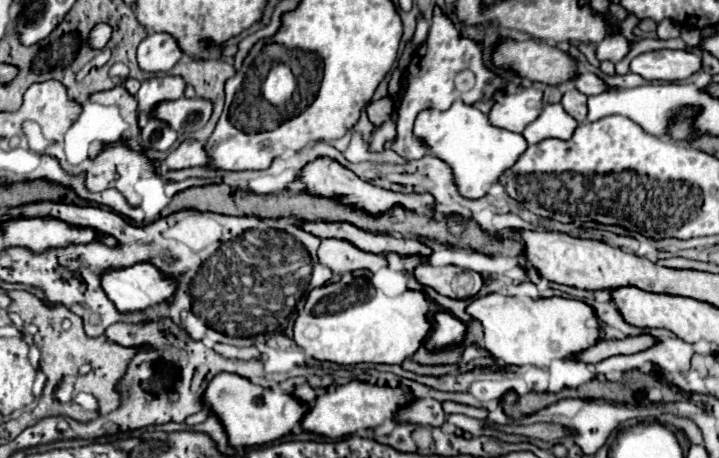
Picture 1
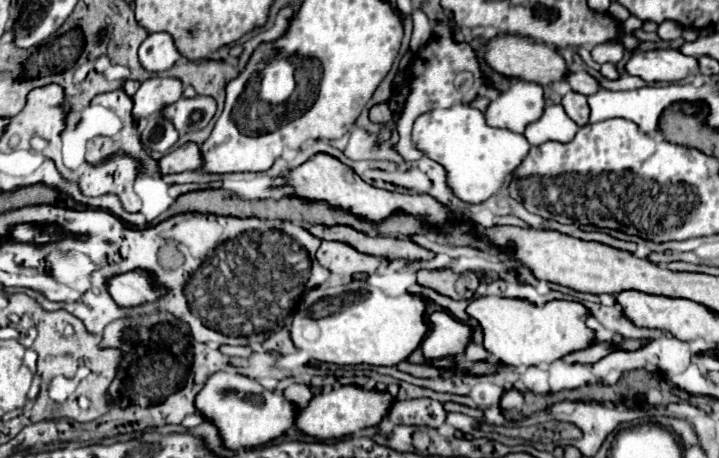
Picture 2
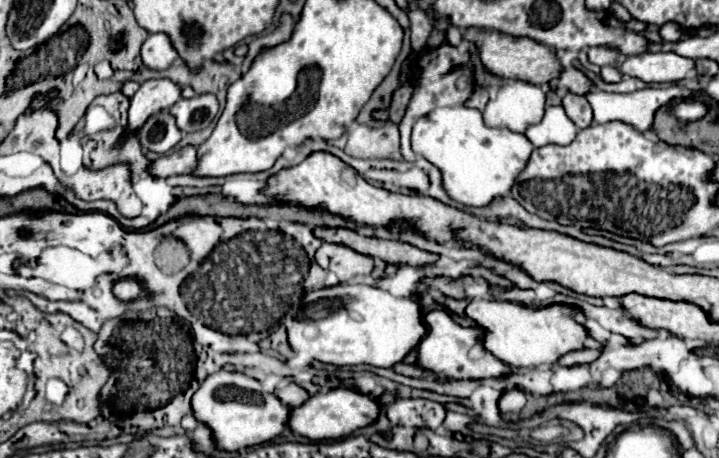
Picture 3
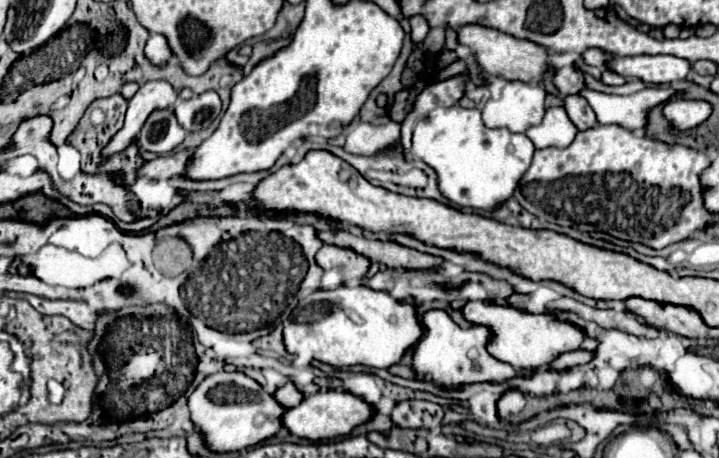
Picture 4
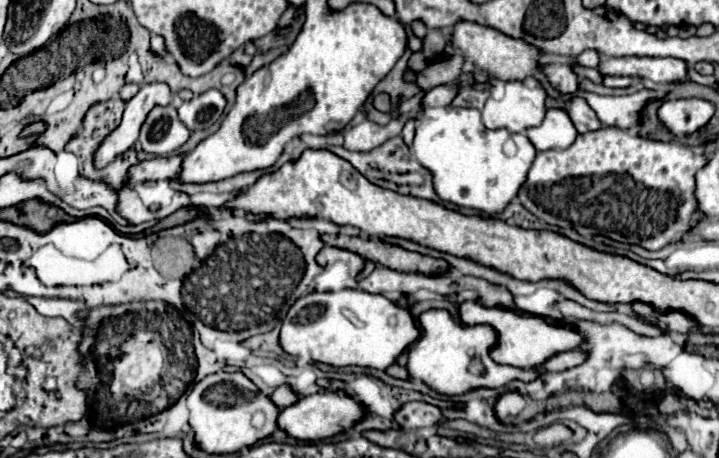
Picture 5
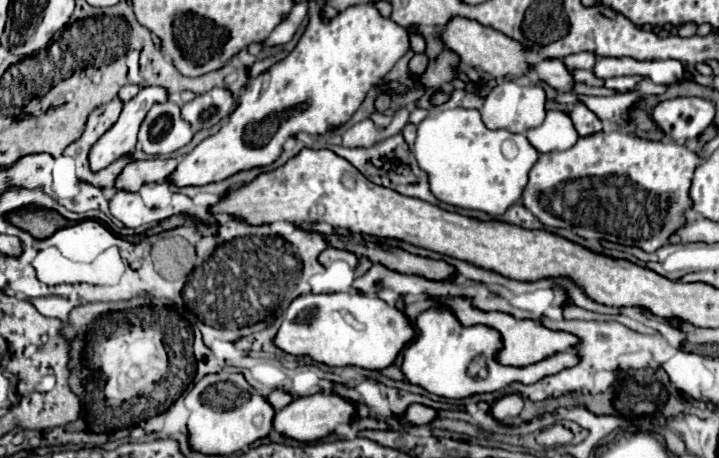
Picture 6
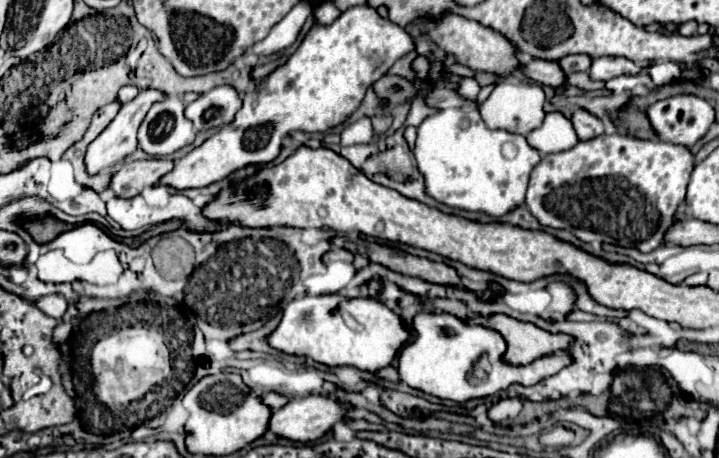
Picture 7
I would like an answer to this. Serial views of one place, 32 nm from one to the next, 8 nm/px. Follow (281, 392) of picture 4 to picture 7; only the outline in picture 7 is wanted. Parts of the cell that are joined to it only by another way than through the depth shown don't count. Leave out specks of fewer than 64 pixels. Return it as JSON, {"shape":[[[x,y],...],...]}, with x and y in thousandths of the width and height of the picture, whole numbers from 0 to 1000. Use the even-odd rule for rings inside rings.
{"shape":[[[376,856],[376,860],[370,860],[370,865],[364,865],[364,878],[376,891],[376,895],[389,895],[398,878],[401,878],[401,869],[398,865],[392,865],[392,860],[384,860],[384,856]]]}

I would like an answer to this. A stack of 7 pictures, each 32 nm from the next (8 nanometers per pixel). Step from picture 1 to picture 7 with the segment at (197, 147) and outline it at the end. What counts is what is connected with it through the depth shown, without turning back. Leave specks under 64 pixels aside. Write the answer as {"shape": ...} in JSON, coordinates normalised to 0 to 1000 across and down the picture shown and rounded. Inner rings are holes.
{"shape":[[[172,349],[153,389],[161,432],[186,432],[200,410],[214,406],[228,376],[239,371],[239,349]]]}

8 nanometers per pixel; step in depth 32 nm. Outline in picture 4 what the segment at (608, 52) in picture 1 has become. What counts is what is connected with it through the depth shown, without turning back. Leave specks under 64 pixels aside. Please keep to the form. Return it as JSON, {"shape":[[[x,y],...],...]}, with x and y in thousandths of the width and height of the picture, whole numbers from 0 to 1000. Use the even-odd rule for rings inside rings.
{"shape":[[[821,105],[821,109],[815,109],[815,114],[809,118],[809,127],[812,127],[815,140],[837,148],[837,144],[840,144],[840,131],[843,131],[846,122],[840,122],[840,114],[829,114],[829,105]]]}

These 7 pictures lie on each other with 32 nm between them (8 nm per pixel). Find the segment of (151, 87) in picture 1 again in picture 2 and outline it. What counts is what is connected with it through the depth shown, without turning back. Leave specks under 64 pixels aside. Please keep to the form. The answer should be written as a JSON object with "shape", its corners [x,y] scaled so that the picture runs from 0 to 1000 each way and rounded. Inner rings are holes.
{"shape":[[[209,170],[209,175],[197,179],[192,201],[184,210],[186,271],[192,271],[197,258],[203,258],[209,249],[225,245],[231,231],[250,218],[253,197],[256,197],[256,188],[250,183],[250,175],[239,175],[239,170]]]}

